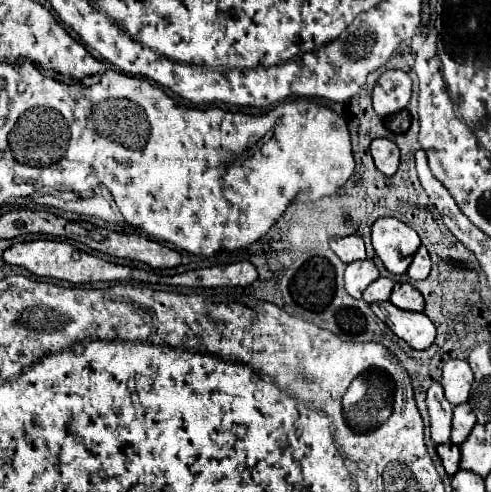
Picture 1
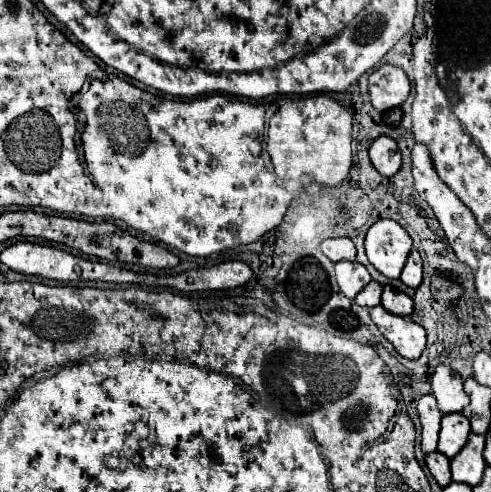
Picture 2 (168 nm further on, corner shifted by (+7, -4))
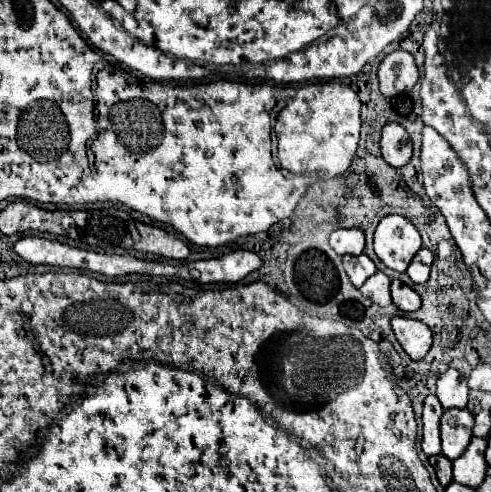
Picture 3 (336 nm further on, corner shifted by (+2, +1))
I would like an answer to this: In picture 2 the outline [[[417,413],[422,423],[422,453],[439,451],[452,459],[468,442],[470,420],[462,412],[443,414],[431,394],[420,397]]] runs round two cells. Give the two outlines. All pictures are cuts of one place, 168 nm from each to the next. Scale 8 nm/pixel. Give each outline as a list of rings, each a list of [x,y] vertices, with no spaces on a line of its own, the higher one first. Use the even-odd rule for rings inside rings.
[[[431,394],[420,397],[417,409],[420,423],[422,423],[422,444],[420,445],[422,453],[424,455],[434,453],[438,446],[443,413],[438,409],[436,398]]]
[[[462,412],[443,414],[437,451],[452,459],[468,442],[470,420]]]

